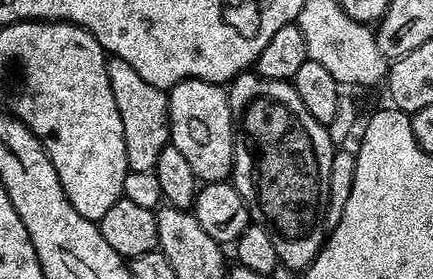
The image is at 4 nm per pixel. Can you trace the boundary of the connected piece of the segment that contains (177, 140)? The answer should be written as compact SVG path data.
M189 78L171 87L167 111L171 117L170 145L183 153L185 160L189 160L189 168L193 168L196 179L203 184L230 179L235 159L235 128L231 121L227 90L213 82Z

